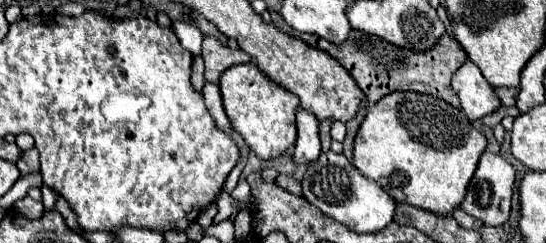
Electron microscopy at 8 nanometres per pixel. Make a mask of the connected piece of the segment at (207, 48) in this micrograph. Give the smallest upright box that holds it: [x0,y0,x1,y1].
[201,36,251,82]

